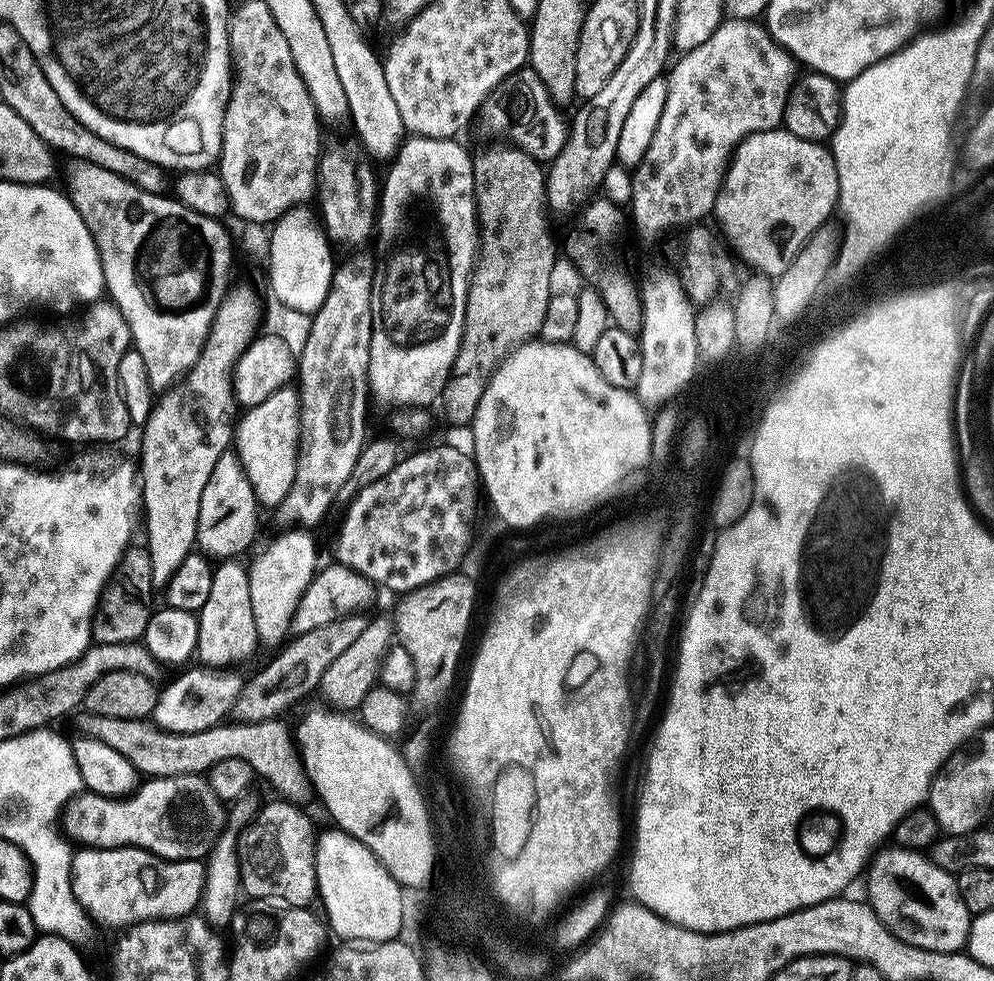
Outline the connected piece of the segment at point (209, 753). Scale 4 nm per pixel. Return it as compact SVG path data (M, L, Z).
M83 714L84 716L77 715L75 717L76 724L81 729L79 730L83 735L93 737L97 740L101 740L102 742L106 742L106 746L110 746L110 750L118 750L118 754L122 754L122 758L126 758L129 760L131 764L136 768L137 773L141 777L144 778L155 778L157 776L198 776L201 774L206 774L209 769L213 767L213 765L218 762L224 760L228 756L241 756L245 762L249 764L252 768L253 773L257 777L260 776L265 780L266 783L269 784L270 787L276 791L275 795L277 797L283 798L289 802L304 802L300 800L308 800L314 796L314 787L312 785L311 780L308 777L307 772L304 768L304 762L300 752L298 751L297 745L294 743L293 733L290 731L290 728L287 728L283 723L285 722L283 719L277 718L275 720L264 720L260 724L241 724L239 722L221 722L219 724L213 725L212 728L204 729L198 733L172 733L172 732L164 732L161 731L160 728L153 723L151 719L145 718L143 720L127 720L126 718L106 718L105 716L97 716L95 714Z

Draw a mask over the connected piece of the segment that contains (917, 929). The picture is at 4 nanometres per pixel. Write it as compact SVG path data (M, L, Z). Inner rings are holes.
M888 847L875 853L867 869L867 903L876 909L876 915L881 918L887 917L887 912L901 916L912 927L911 943L919 948L935 952L961 951L967 945L974 916L968 911L957 877L939 868L924 852Z

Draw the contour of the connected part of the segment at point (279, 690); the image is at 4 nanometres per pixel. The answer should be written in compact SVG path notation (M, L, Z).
M344 614L328 625L293 635L281 652L276 654L278 656L267 663L267 667L276 673L275 694L284 694L284 698L294 706L300 702L302 696L315 693L330 662L334 662L334 658L338 658L354 643L358 634L362 634L366 620L356 615L358 614Z

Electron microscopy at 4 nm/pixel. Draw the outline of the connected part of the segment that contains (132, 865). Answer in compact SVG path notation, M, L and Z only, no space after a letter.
M81 847L72 858L72 896L97 925L127 929L148 920L175 920L197 911L204 895L205 865L198 860L161 860L145 848Z

